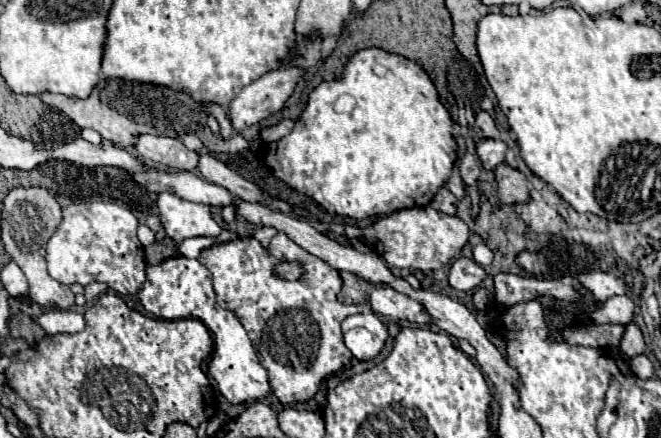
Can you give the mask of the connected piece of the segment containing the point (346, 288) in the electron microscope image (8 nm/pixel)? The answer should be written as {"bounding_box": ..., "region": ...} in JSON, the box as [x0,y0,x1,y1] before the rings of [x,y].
{"bounding_box":[339,271,371,305],"region":[[[341,271],[341,277],[343,277],[343,289],[339,293],[339,301],[345,305],[365,303],[367,291],[371,289],[371,285],[367,281],[361,281],[361,277],[347,273],[347,271]]]}

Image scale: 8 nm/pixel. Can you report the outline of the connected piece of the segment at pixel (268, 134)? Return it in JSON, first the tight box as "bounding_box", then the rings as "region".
{"bounding_box":[260,119,295,143],"region":[[[283,119],[279,125],[261,131],[260,138],[266,143],[275,143],[275,141],[283,139],[283,137],[293,129],[293,125],[295,125],[295,121],[291,121],[291,119]]]}

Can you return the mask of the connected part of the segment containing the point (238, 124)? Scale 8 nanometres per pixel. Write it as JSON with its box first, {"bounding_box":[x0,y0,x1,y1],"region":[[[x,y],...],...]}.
{"bounding_box":[229,67,309,129],"region":[[[289,67],[289,69],[277,69],[277,71],[269,71],[263,77],[259,77],[257,81],[253,81],[251,85],[247,85],[229,105],[229,115],[231,115],[231,125],[235,129],[245,129],[251,125],[257,125],[261,119],[267,119],[269,115],[277,113],[283,109],[285,101],[293,95],[293,91],[297,89],[297,83],[301,79],[305,79],[309,75],[309,71],[301,69],[301,67]]]}

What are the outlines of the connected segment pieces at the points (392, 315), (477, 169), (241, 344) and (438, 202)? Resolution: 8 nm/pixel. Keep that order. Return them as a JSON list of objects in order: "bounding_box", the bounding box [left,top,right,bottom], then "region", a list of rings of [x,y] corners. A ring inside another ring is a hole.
[{"bounding_box":[369,287,429,325],"region":[[[377,287],[369,293],[369,305],[375,313],[389,317],[393,321],[409,321],[409,323],[417,323],[417,325],[427,325],[429,315],[425,313],[425,309],[421,309],[421,305],[417,305],[417,301],[413,301],[411,297],[405,297],[403,293],[397,293],[395,289],[389,287]]]},{"bounding_box":[459,153,481,185],"region":[[[467,153],[459,163],[459,171],[461,171],[461,177],[467,185],[475,185],[479,179],[479,173],[481,173],[481,163],[479,163],[477,155]]]},{"bounding_box":[137,257,269,403],"region":[[[169,257],[159,265],[147,265],[145,283],[137,297],[143,307],[159,319],[183,319],[193,317],[203,321],[215,337],[215,353],[209,359],[209,373],[219,383],[219,391],[229,403],[255,403],[265,397],[269,389],[267,371],[261,367],[255,349],[247,337],[247,331],[237,321],[233,313],[215,303],[215,293],[211,285],[211,273],[197,259]]]},{"bounding_box":[433,187,457,215],"region":[[[443,187],[443,189],[437,193],[437,197],[433,199],[433,207],[435,207],[437,211],[441,211],[441,213],[455,215],[455,209],[457,209],[457,199],[453,197],[453,193],[451,193],[447,187]]]}]

